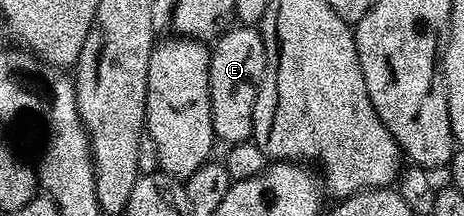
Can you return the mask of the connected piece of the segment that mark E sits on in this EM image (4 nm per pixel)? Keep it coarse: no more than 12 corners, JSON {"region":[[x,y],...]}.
{"region":[[253,26],[231,28],[209,53],[213,134],[252,137],[265,47]]}

